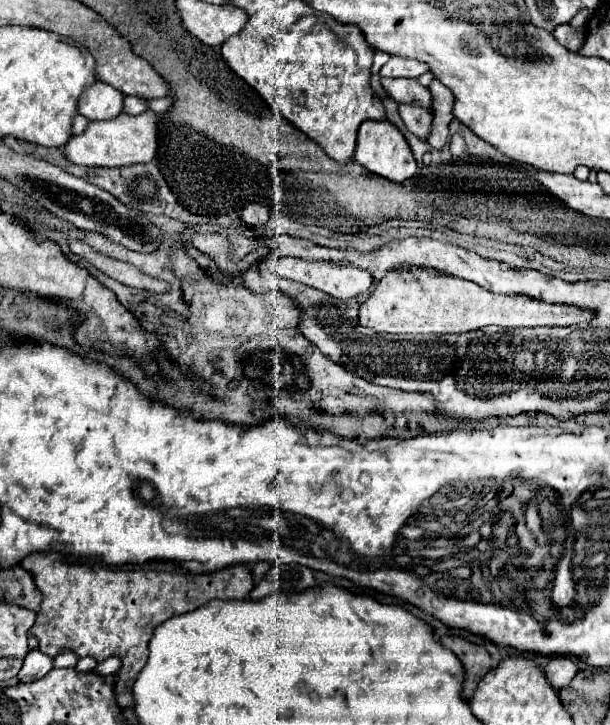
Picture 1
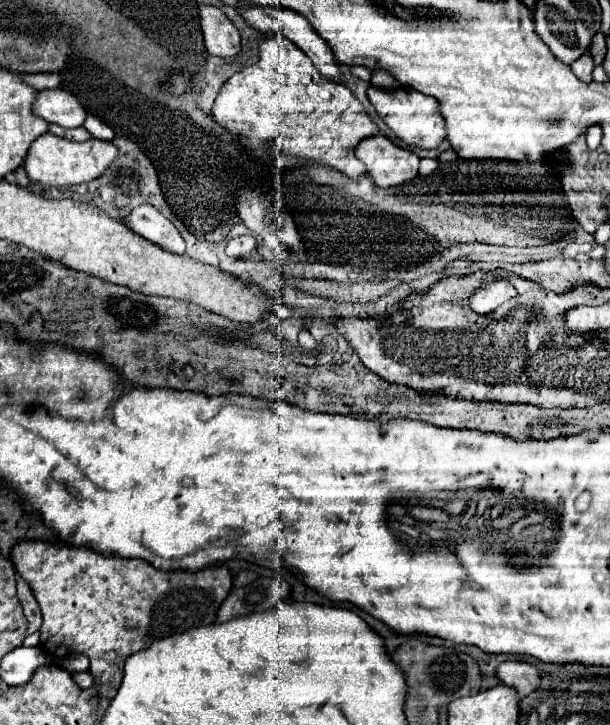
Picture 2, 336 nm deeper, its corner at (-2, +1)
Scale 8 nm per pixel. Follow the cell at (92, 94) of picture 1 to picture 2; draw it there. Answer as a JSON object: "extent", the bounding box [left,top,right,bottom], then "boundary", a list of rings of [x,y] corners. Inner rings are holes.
{"extent":[33,89,87,127],"boundary":[[[43,89],[33,101],[33,113],[47,123],[61,127],[81,127],[87,113],[79,99],[63,89]]]}

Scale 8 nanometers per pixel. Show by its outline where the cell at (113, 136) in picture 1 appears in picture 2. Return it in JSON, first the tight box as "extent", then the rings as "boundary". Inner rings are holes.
{"extent":[23,133,117,189],"boundary":[[[45,133],[29,145],[23,167],[29,181],[35,185],[41,185],[43,189],[65,187],[65,185],[87,183],[99,177],[107,169],[107,165],[111,165],[111,161],[115,159],[115,153],[117,149],[111,145],[111,141],[89,139],[85,143],[75,143],[75,141],[67,141],[61,137],[53,137],[51,133]]]}

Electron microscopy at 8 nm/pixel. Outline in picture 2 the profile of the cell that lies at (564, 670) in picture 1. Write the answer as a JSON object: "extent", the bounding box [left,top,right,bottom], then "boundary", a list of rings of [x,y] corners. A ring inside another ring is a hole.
{"extent":[495,661,541,695],"boundary":[[[505,661],[505,663],[501,663],[497,667],[495,675],[499,677],[499,681],[503,685],[515,689],[519,695],[529,695],[541,683],[537,667],[531,665],[531,663],[521,663],[521,661]]]}

